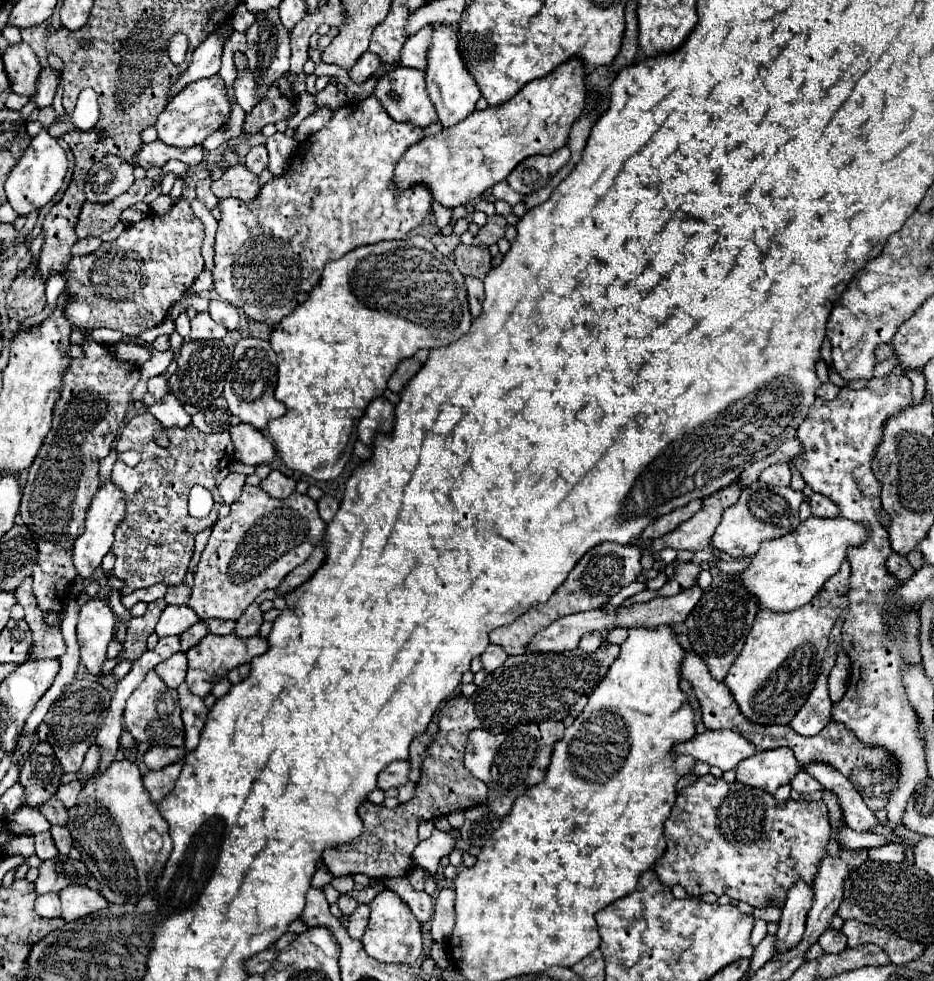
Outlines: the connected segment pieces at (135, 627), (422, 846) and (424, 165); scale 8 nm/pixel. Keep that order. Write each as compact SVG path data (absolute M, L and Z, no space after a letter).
M156 600L156 602L148 604L148 610L146 610L146 614L142 618L132 618L130 624L128 624L130 642L146 640L154 632L154 626L156 626L156 622L158 622L158 618L160 618L164 608L166 608L166 602L164 600Z
M451 829L449 833L434 830L428 840L420 842L414 848L414 852L412 852L412 864L418 866L418 868L426 868L432 874L437 872L440 858L452 852L452 848L454 848L456 843L455 837L458 833L459 830L456 829Z
M568 60L548 76L526 84L512 100L476 110L460 124L422 138L396 164L394 180L398 192L424 184L432 192L434 202L444 208L464 206L502 182L528 156L552 154L556 148L562 148L586 100L584 80L582 62Z

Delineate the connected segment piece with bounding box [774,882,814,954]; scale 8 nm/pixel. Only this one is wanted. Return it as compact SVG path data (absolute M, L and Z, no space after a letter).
M796 882L790 888L788 900L782 908L782 918L778 922L774 954L782 954L782 950L796 946L798 940L802 940L806 914L812 906L812 900L814 900L814 892L812 886L806 886L806 882Z

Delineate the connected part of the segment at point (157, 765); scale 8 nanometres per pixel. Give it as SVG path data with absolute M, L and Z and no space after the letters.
M152 746L146 754L144 754L144 764L148 766L148 770L162 770L170 764L180 762L186 756L186 748L162 748L162 746Z

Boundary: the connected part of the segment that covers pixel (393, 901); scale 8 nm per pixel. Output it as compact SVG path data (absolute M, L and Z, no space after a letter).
M384 888L370 902L370 922L368 922L366 934L362 938L362 944L364 944L366 954L376 958L378 962L416 964L416 960L420 958L420 954L422 954L420 924L416 922L412 910L404 904L404 900L396 892Z

